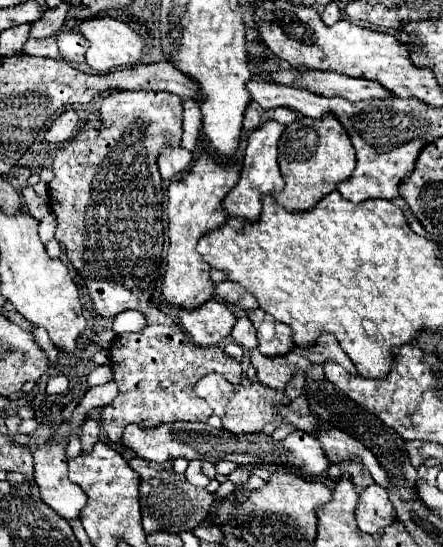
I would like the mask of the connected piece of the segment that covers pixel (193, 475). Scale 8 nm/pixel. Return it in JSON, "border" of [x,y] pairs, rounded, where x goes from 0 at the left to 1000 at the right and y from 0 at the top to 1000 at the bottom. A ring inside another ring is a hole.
{"border":[[[431,841],[427,852],[422,852],[422,863],[418,863],[418,874],[431,881],[431,885],[445,885],[445,888],[467,888],[476,878],[454,863],[454,841]]]}

